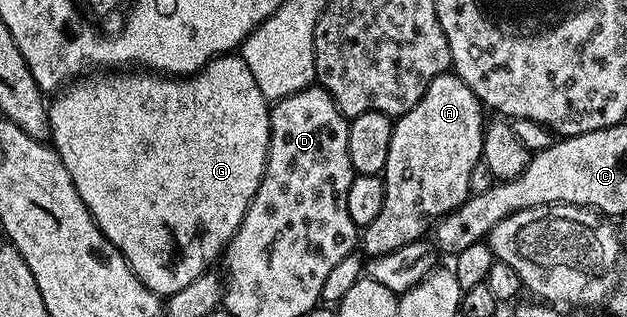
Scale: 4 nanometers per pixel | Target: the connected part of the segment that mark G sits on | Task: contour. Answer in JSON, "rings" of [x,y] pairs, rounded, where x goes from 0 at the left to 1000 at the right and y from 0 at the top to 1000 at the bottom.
{"rings":[[[367,164],[349,183],[338,183],[325,215],[300,240],[265,240],[249,227],[219,227],[225,233],[199,233],[206,227],[166,230],[142,227],[110,262],[89,300],[91,309],[77,325],[78,388],[81,391],[81,457],[100,505],[107,543],[113,543],[113,568],[152,707],[190,782],[190,795],[203,820],[207,845],[219,861],[234,909],[241,909],[258,934],[271,934],[287,912],[297,909],[308,883],[325,864],[340,836],[338,826],[354,811],[359,776],[375,744],[413,580],[419,568],[419,543],[429,489],[429,350],[432,325],[413,290],[413,265],[407,265],[407,240],[400,240],[400,215],[376,167]]]}

